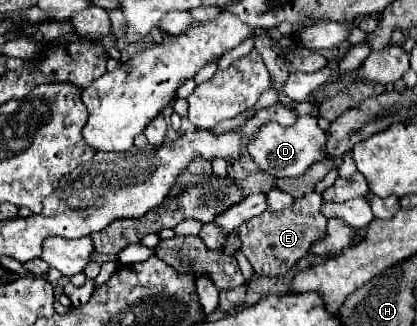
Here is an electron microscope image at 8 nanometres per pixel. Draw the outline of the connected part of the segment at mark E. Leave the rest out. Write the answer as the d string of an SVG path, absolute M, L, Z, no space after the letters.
M308 193L300 199L294 201L292 207L282 209L282 211L264 211L262 215L242 223L238 227L238 235L242 241L242 253L254 267L258 275L284 275L298 259L302 259L310 245L318 241L320 235L324 235L326 229L326 217L320 213L322 207L322 197L318 193Z

